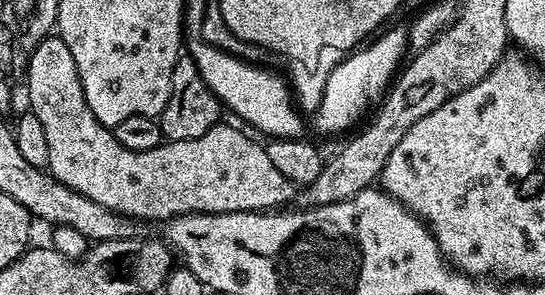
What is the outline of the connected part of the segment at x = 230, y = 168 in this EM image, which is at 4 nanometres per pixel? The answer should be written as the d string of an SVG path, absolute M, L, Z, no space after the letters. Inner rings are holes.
M61 37L44 38L35 49L28 51L27 58L28 109L35 116L39 116L39 124L43 124L43 133L47 135L48 173L67 184L67 188L87 196L95 204L103 204L103 208L111 208L111 212L140 220L142 223L145 221L164 224L170 218L178 218L184 214L226 214L248 210L269 212L274 208L284 207L281 206L284 202L294 201L293 182L287 180L287 176L283 176L283 172L279 172L275 164L271 164L264 145L260 141L257 143L256 137L248 138L240 125L237 127L218 124L203 132L203 136L195 136L195 140L166 141L147 152L123 148L123 144L115 140L112 129L99 124L99 120L95 120L95 112L87 108L87 96L83 96L79 68L75 68L75 60Z

